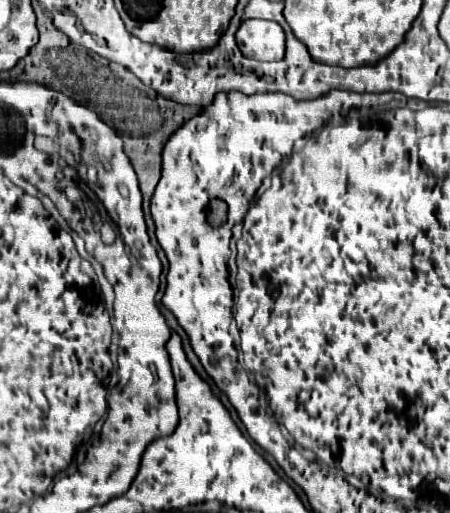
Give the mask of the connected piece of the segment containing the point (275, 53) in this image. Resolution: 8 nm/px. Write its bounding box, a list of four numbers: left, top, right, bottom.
[236,21,284,61]

